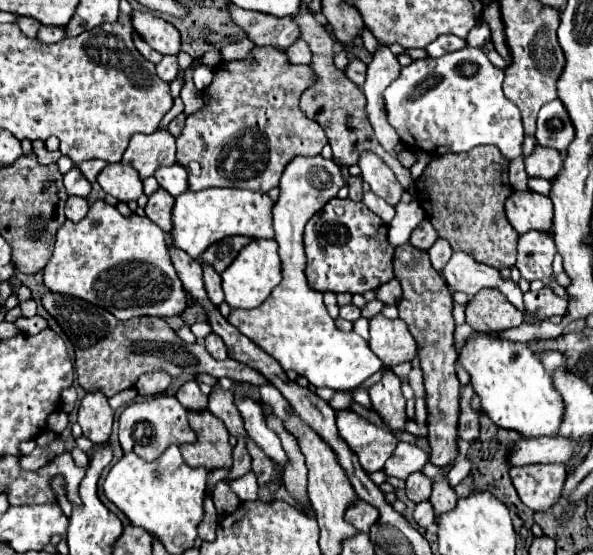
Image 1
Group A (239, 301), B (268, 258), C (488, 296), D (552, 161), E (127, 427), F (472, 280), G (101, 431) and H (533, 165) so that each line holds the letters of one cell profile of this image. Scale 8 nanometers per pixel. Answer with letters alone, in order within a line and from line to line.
A B
C
D H
E
F
G

